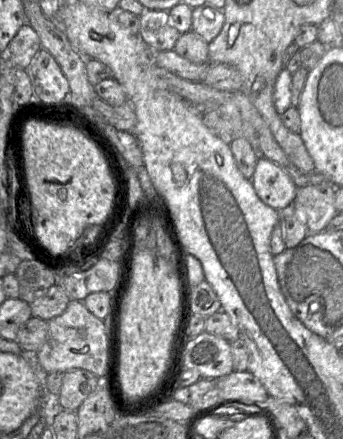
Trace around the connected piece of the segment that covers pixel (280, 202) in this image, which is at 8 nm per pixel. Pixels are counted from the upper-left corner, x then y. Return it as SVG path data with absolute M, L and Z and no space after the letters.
M258 158L251 182L266 205L280 212L292 207L298 188L292 178L271 160Z

